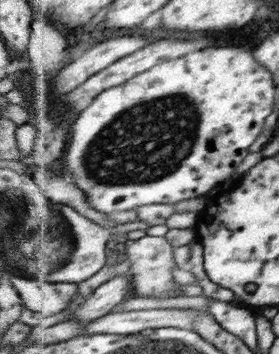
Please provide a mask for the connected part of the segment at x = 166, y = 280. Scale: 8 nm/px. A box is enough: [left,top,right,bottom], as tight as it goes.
[125,236,183,298]

